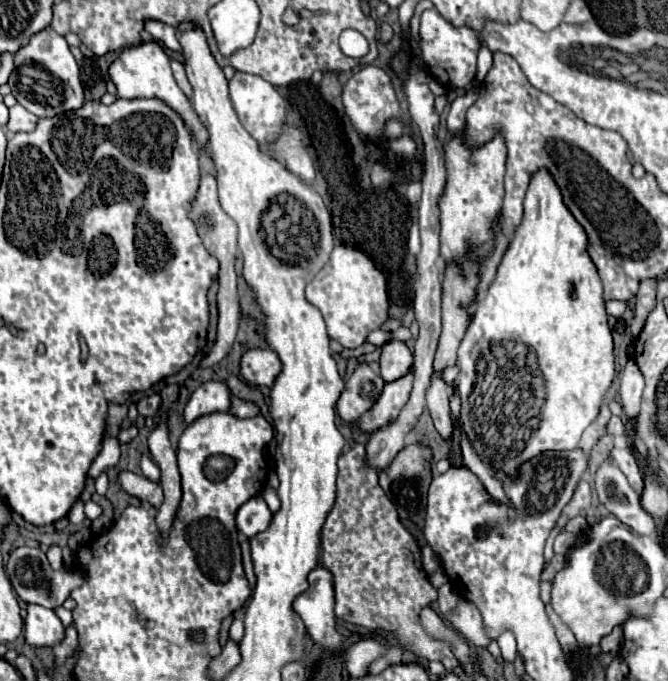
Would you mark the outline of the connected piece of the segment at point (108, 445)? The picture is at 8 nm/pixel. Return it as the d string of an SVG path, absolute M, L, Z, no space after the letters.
M107 437L107 439L103 439L101 451L99 451L99 455L95 457L95 461L91 463L89 475L91 475L91 477L97 477L101 471L105 471L105 469L117 465L119 455L121 455L121 449L119 449L117 437Z

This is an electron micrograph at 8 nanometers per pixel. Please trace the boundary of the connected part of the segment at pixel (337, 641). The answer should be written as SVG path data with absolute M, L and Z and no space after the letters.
M319 561L307 575L307 581L309 589L293 601L293 609L303 619L307 633L315 643L325 649L341 649L343 637L335 631L333 615L333 575L329 575L329 569Z

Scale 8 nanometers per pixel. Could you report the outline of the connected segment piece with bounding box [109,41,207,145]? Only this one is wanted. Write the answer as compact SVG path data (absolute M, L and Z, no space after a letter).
M145 41L139 43L135 47L127 47L121 51L121 55L109 65L109 79L115 83L117 87L117 95L123 99L135 99L135 97L157 97L165 103L169 103L169 107L173 107L181 119L185 119L185 123L189 125L189 129L195 135L195 141L207 145L207 131L201 125L201 121L197 119L197 113L193 111L191 101L183 95L183 91L177 87L173 73L171 73L171 65L169 65L169 57L165 55L161 43L157 41Z

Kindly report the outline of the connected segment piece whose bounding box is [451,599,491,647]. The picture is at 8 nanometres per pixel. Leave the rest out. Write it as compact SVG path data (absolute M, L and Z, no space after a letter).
M461 601L455 609L455 613L451 615L451 625L475 647L489 647L491 639L485 633L483 627L483 619L479 609L471 603L471 601Z

